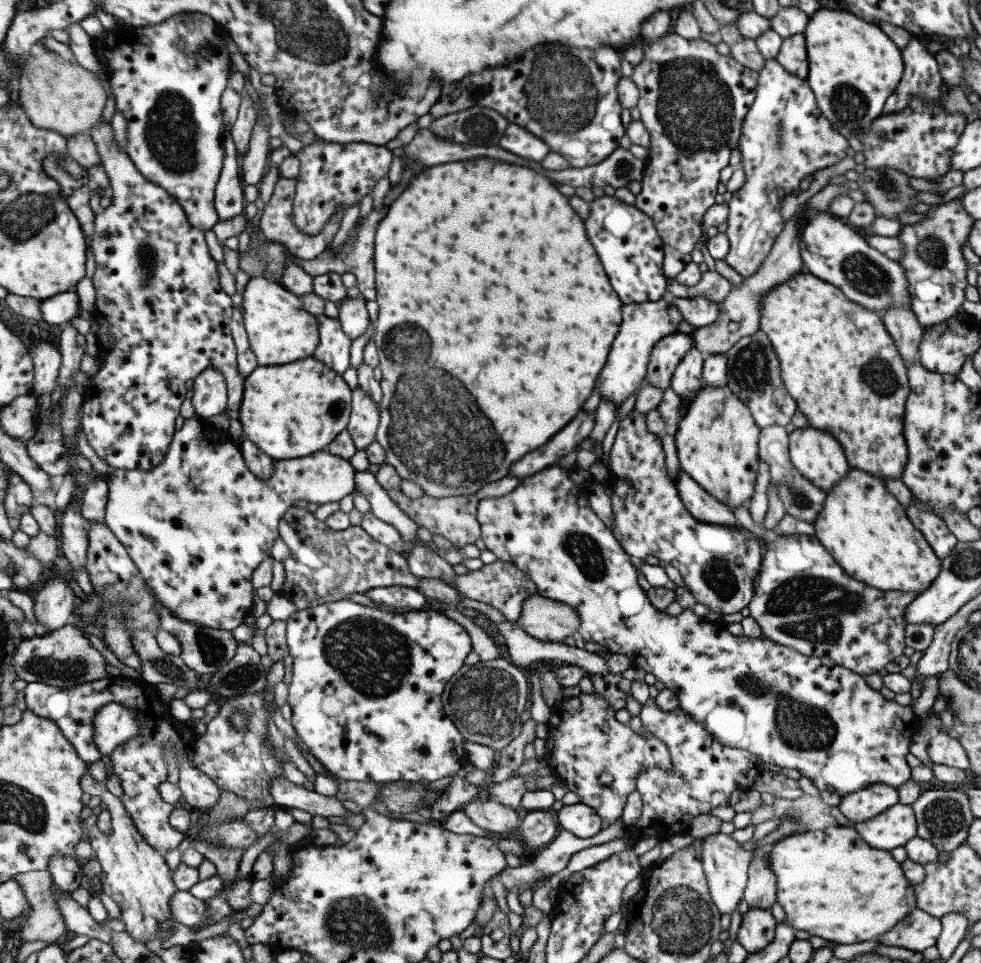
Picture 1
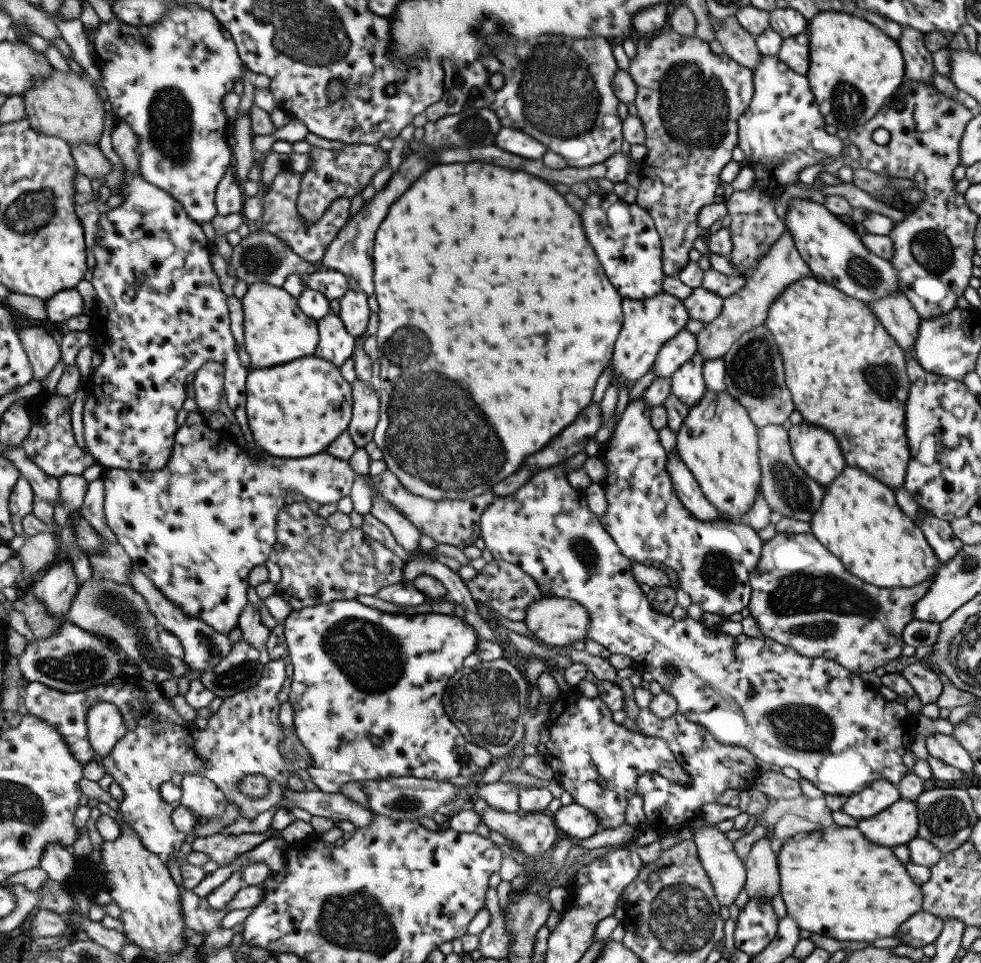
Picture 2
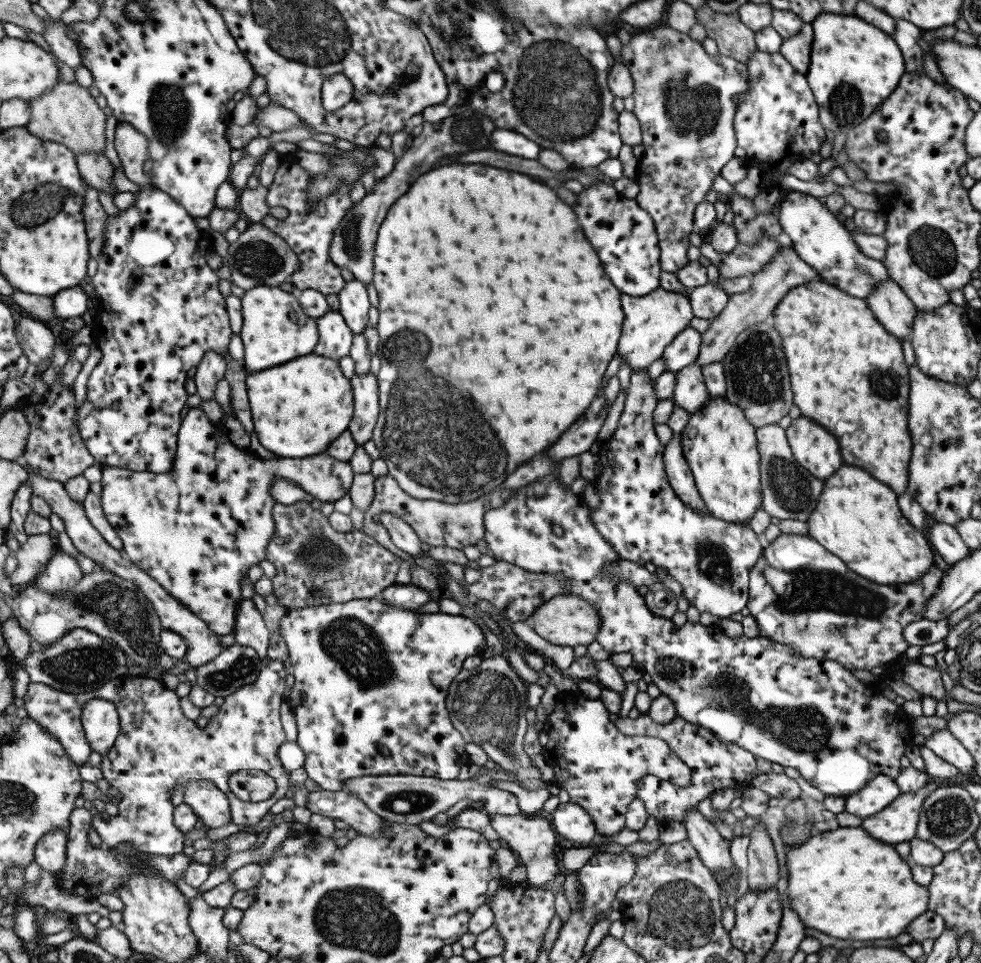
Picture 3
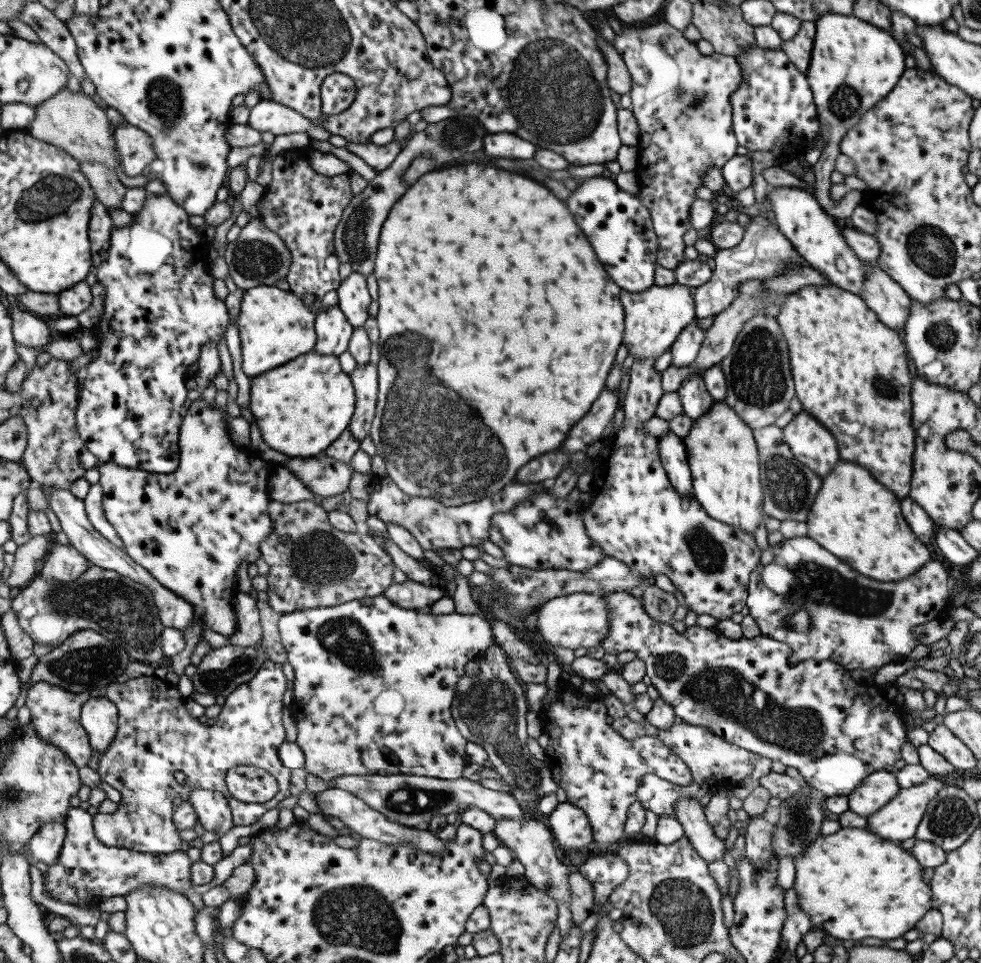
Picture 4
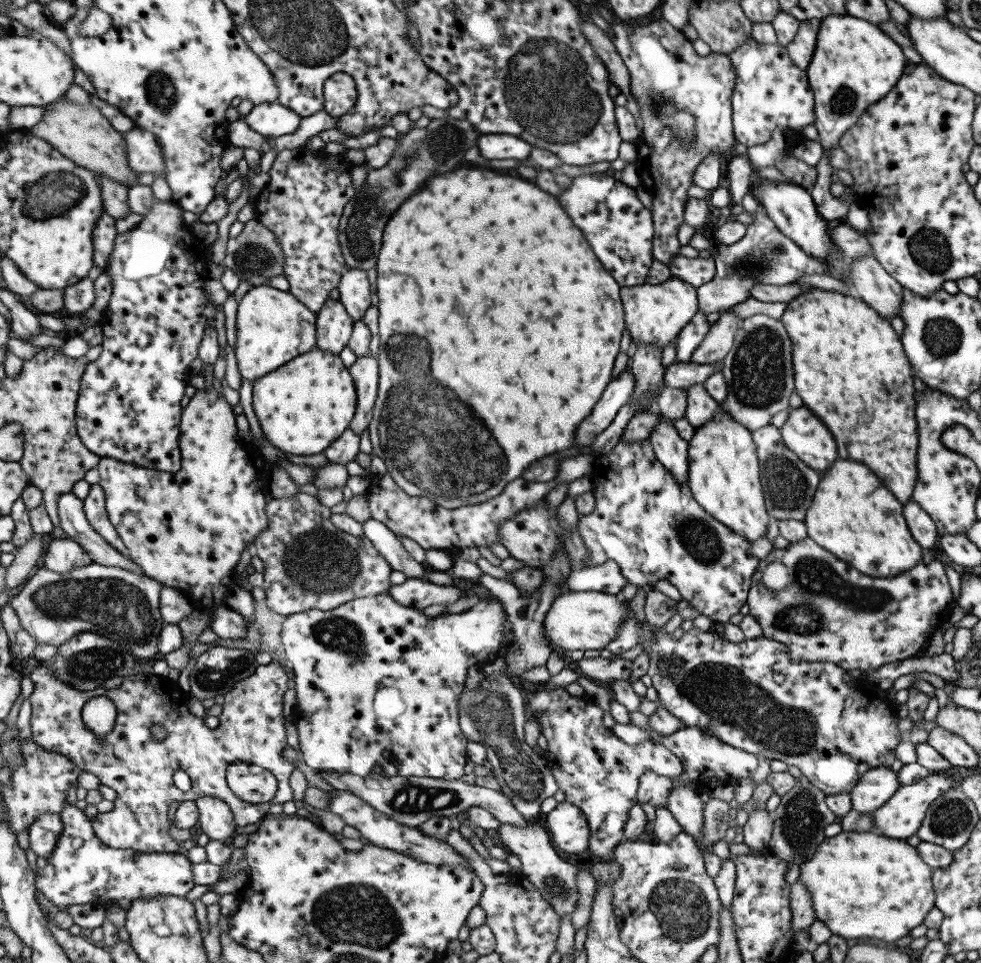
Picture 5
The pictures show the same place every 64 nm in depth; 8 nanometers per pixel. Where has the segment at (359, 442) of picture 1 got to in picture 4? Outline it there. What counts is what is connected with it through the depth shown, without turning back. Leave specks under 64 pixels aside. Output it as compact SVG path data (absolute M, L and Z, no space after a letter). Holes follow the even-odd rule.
M370 362L365 365L356 365L349 375L356 397L355 411L349 429L360 442L369 435L376 414L379 385L377 366Z

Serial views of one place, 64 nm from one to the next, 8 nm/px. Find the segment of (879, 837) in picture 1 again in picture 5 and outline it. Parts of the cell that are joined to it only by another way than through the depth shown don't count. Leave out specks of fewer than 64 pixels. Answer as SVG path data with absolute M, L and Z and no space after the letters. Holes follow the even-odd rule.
M931 773L921 781L911 785L900 785L900 788L873 813L874 831L890 838L906 840L920 829L930 804L938 797L946 794L954 786L954 780L947 773Z

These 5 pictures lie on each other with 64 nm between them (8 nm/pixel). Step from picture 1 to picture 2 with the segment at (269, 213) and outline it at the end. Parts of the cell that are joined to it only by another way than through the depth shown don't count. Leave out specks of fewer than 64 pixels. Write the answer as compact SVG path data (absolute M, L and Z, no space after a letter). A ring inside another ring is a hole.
M287 166L275 176L273 183L270 185L270 191L263 199L262 220L260 220L263 224L260 230L280 238L283 243L286 243L294 251L294 254L305 262L312 263L312 265L320 265L328 245L338 236L340 228L350 218L351 200L348 200L348 198L334 200L332 206L328 206L328 210L324 212L324 218L320 218L314 224L306 226L304 220L298 214L298 208L296 208L302 176L303 173L290 171Z

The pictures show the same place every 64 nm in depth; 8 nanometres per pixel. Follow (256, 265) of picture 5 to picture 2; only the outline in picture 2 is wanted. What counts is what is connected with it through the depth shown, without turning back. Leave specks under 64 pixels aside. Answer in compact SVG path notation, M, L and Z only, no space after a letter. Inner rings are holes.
M487 108L466 109L458 114L445 116L440 120L428 121L423 126L423 146L425 147L420 147L416 152L410 150L409 154L404 155L401 165L388 179L384 190L376 192L374 198L370 198L370 202L364 203L360 211L356 212L340 228L338 236L332 240L332 243L328 245L326 252L324 252L320 265L312 265L312 263L305 262L294 254L294 251L286 243L283 243L280 238L276 238L272 234L266 234L264 230L258 230L258 232L248 234L246 238L242 239L242 242L232 247L231 267L236 272L235 278L244 280L247 286L255 282L265 282L280 288L290 274L312 274L312 272L316 272L322 266L322 268L336 270L336 272L346 276L353 276L366 295L374 295L373 250L375 237L380 224L382 224L392 207L392 202L396 202L396 198L400 198L410 188L410 184L416 178L420 178L422 172L426 172L430 168L435 150L442 150L450 146L466 146L466 148L490 146L502 127L500 120L498 120L498 115Z

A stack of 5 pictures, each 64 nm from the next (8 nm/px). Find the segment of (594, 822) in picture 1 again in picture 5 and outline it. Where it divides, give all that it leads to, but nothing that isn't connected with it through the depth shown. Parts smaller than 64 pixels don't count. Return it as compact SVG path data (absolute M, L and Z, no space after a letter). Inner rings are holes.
M563 801L541 820L555 846L567 853L580 854L588 848L590 829L586 816L571 803Z

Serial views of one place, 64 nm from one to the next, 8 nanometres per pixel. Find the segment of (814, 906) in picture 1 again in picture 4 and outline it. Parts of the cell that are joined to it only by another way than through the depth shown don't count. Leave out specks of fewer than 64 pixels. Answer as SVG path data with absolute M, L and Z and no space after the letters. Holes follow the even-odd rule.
M841 828L834 834L821 835L816 839L816 842L812 842L807 847L804 854L792 858L796 868L796 875L794 879L793 887L797 890L799 896L799 903L801 909L811 916L810 922L814 928L819 932L830 934L836 938L842 940L854 940L859 942L862 938L880 938L880 940L894 940L894 938L900 938L908 930L915 928L916 923L930 910L932 909L932 897L933 892L931 886L922 879L923 866L918 862L918 859L913 855L910 850L902 848L899 842L889 841L880 838L877 834L874 834L868 829L846 829Z

